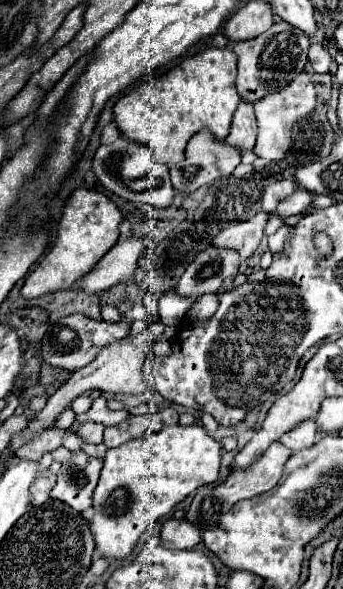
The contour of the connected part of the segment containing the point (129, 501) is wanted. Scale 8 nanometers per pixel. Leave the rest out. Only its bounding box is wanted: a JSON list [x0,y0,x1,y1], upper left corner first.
[89,426,221,560]

